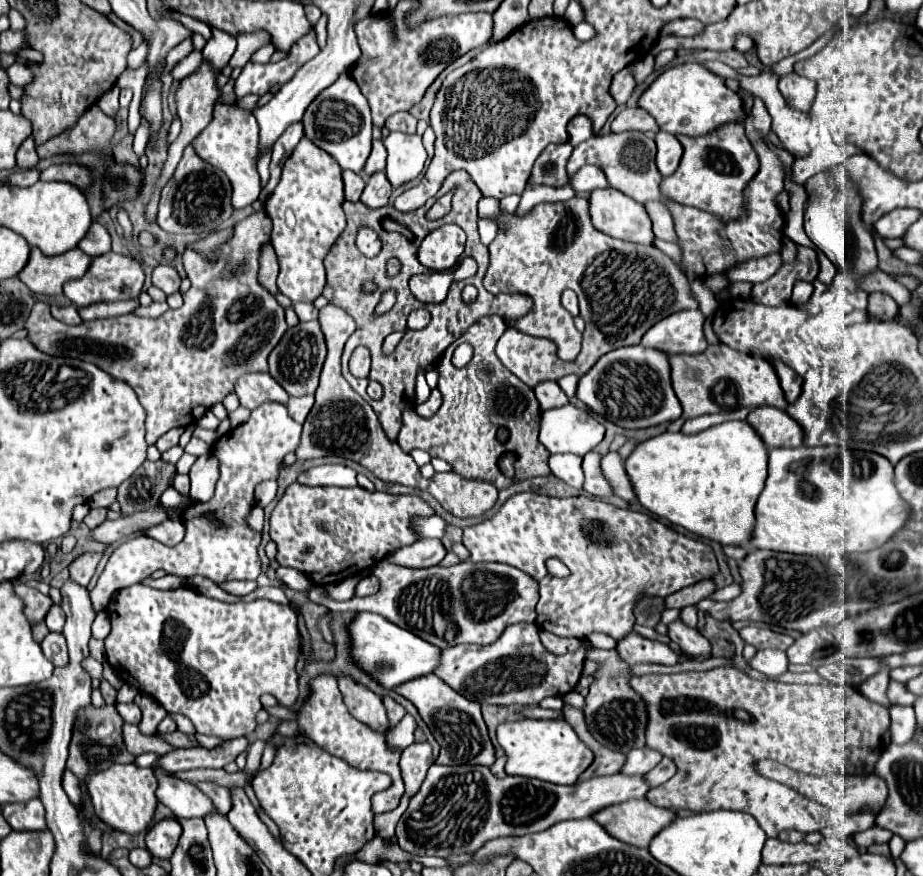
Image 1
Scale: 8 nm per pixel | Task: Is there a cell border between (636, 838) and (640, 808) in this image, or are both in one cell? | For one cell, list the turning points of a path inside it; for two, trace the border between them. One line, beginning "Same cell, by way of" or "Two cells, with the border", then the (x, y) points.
Same cell, by way of (634, 823)

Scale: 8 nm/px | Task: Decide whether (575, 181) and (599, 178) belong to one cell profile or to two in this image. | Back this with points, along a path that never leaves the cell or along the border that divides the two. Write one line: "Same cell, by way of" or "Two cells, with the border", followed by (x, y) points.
Same cell, by way of (587, 185)

